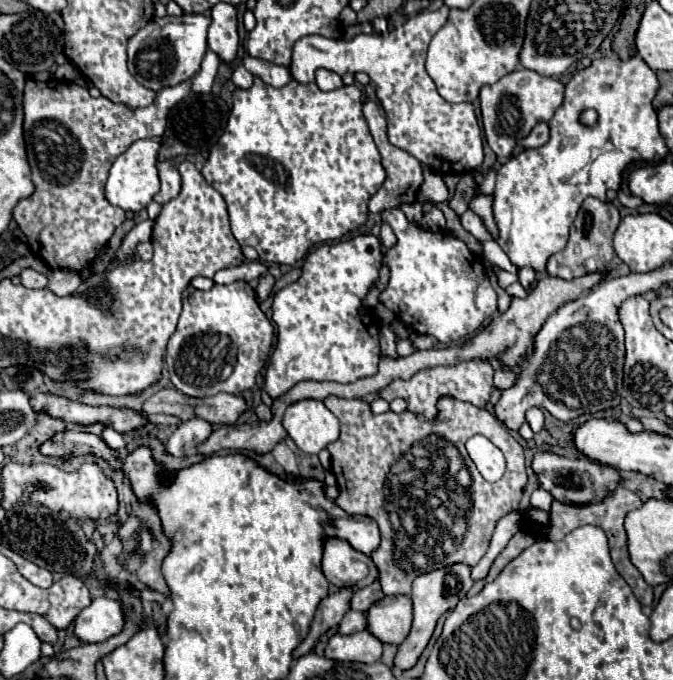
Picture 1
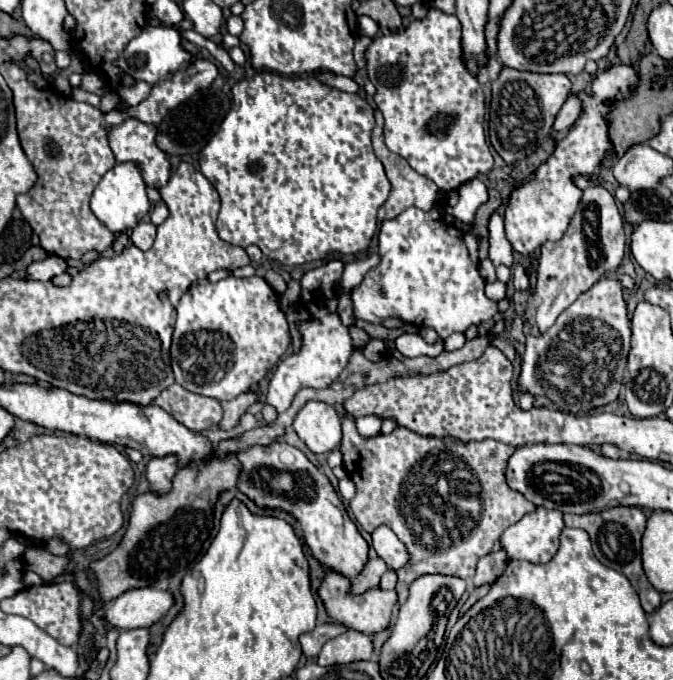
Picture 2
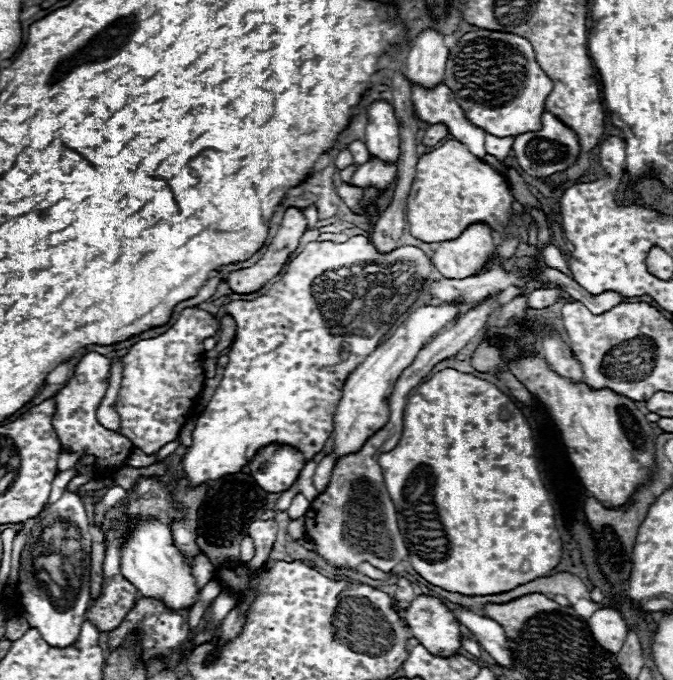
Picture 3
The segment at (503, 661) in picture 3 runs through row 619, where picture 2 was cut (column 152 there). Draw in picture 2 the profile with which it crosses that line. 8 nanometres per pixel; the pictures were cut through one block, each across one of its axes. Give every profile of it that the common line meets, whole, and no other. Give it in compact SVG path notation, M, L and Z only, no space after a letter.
M166 454L162 458L150 458L150 462L146 466L150 490L156 494L168 492L176 470L178 470L178 456L176 454Z

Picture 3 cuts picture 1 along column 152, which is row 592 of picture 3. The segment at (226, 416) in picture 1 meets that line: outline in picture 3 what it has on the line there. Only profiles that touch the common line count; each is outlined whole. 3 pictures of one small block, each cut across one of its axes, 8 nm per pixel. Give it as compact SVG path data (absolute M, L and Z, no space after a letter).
M398 578L398 590L396 590L396 594L392 596L394 606L398 608L398 612L404 612L404 610L412 604L414 598L416 598L416 596L414 596L414 592L412 592L412 584L410 584L406 578Z

